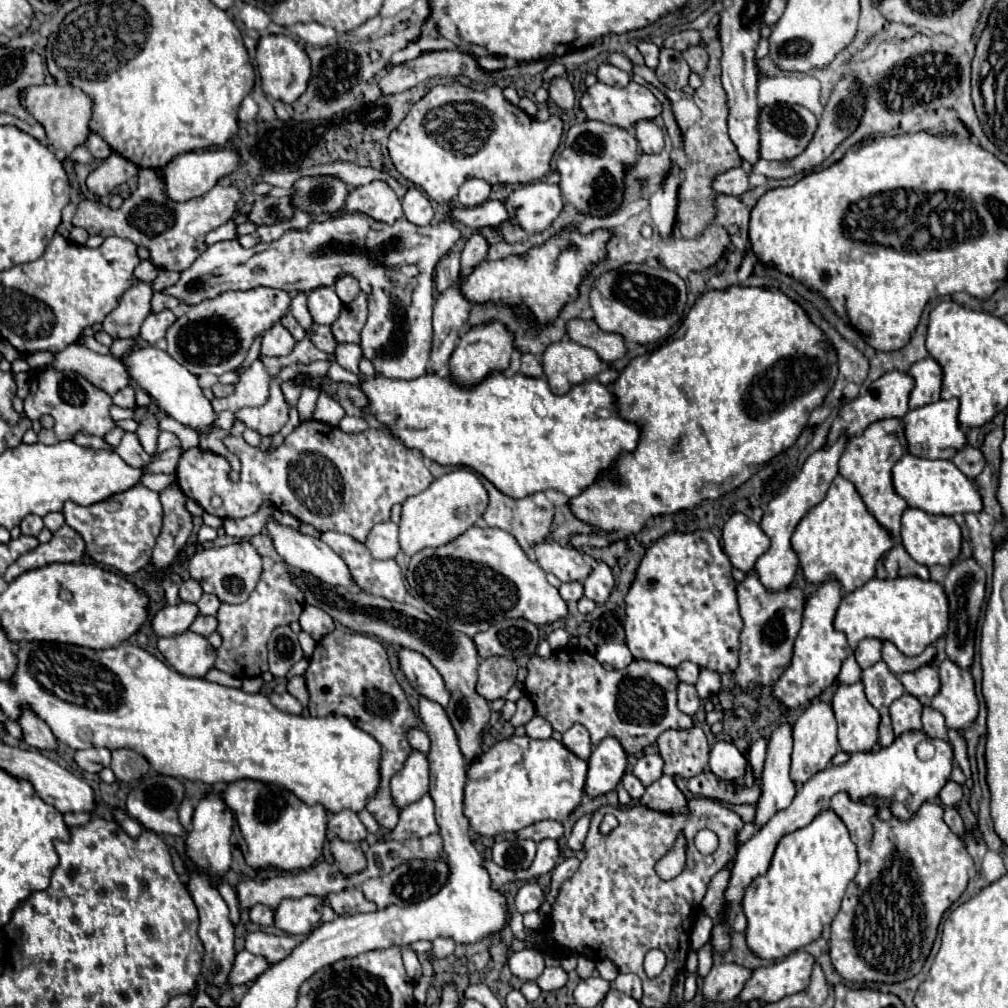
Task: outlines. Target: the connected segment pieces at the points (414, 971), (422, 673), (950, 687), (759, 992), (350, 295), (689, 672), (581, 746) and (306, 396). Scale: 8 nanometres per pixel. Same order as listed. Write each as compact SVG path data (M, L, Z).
M409 948L402 949L402 958L407 975L416 980L422 976L422 967L417 955Z
M399 650L397 656L403 674L407 676L409 684L417 690L417 694L439 702L441 706L447 706L449 692L443 684L441 674L431 666L431 662L423 654L413 650Z
M949 658L939 666L941 690L931 700L931 708L945 716L947 728L963 730L977 718L977 696L973 676L967 668L957 666Z
M797 950L787 958L773 962L771 966L753 970L743 992L739 994L739 1002L761 1000L769 1004L779 1002L785 996L803 992L809 986L813 964L815 958L811 954Z
M343 276L335 282L335 292L343 304L349 304L359 294L359 282L353 276Z
M683 662L683 664L679 664L679 666L675 668L675 672L677 672L677 678L679 678L681 682L685 682L685 684L695 684L697 678L699 678L701 668L699 668L697 664L693 664L693 662Z
M575 724L571 726L565 734L563 734L563 740L561 740L573 754L581 756L583 760L587 760L591 756L591 738L589 738L589 732L585 726L581 724Z
M305 386L303 392L301 392L301 398L299 398L299 404L297 404L297 410L299 410L299 420L309 420L311 414L313 414L313 408L315 408L315 402L317 402L317 396L319 392Z

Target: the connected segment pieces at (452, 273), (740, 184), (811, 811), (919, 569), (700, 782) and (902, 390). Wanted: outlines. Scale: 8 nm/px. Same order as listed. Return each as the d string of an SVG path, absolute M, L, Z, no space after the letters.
M449 252L445 258L441 258L435 268L437 290L445 292L447 288L451 288L459 278L459 270L461 270L461 252Z
M731 168L729 172L721 174L715 178L713 188L719 194L727 194L727 196L741 196L745 192L749 192L753 186L747 180L747 170L745 168Z
M923 730L905 732L899 738L895 738L895 742L889 748L881 748L877 752L853 752L847 764L829 766L823 772L815 774L811 780L807 780L799 788L791 806L787 806L785 810L779 810L767 824L763 824L759 828L757 834L753 834L737 850L737 856L735 856L733 868L731 868L731 878L729 878L729 884L725 888L725 896L723 896L725 922L729 922L731 910L743 902L743 896L745 896L745 890L749 888L749 884L757 876L763 876L769 870L777 842L785 834L807 826L817 816L817 812L821 812L829 806L829 800L831 800L833 794L845 790L845 792L849 792L849 796L853 796L853 800L863 800L863 802L873 802L873 804L887 804L891 808L893 816L897 816L901 820L907 820L909 816L913 816L913 812L917 812L921 802L927 802L927 800L935 798L939 794L939 790L945 786L945 782L951 778L953 746L947 740L935 738L933 740L933 744L937 748L935 756L931 760L919 760L917 754L915 754L915 744L919 740L925 740Z
M901 544L891 548L877 564L877 578L899 578L899 576L919 576L929 578L929 572L923 564L917 564Z
M703 770L701 774L689 778L687 786L693 796L729 804L757 804L761 798L761 780L753 776L745 778L745 782L733 782L715 776L711 770Z
M893 370L893 372L883 374L881 378L877 378L877 380L871 384L871 388L867 390L867 394L865 394L863 398L857 396L855 400L847 402L847 404L839 410L837 418L835 418L833 424L831 424L829 440L833 440L833 436L841 436L841 432L845 432L845 434L851 438L851 436L855 436L855 434L861 434L871 422L877 422L877 420L883 420L883 418L891 418L891 416L899 416L899 418L905 416L905 414L909 412L909 394L911 394L913 386L915 386L915 380L913 380L913 376L907 374L907 372L897 372L897 370Z

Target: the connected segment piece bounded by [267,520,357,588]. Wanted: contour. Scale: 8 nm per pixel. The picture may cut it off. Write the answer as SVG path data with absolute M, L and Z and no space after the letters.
M269 520L267 524L267 532L271 534L273 538L273 544L275 544L275 550L279 552L279 556L291 566L291 568L297 568L297 570L303 570L303 572L309 572L313 574L315 578L323 580L325 584L331 584L331 586L343 586L343 588L357 588L353 576L351 576L351 570L349 566L341 560L341 556L337 556L325 542L321 542L319 538L313 538L313 536L305 536L297 530L291 530L287 526L279 526L275 524L273 520Z

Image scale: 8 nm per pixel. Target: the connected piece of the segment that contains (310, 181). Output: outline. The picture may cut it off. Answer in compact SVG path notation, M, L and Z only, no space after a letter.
M331 176L317 178L299 178L295 182L293 200L297 200L297 210L305 212L335 212L345 202L349 194L347 186Z

